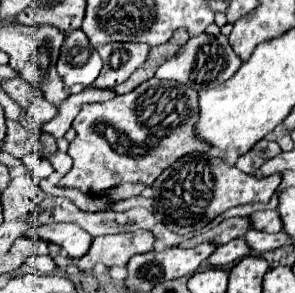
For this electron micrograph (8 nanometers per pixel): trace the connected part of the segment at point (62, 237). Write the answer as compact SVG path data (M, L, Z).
M48 224L48 226L32 228L26 232L26 238L58 244L62 252L70 258L84 256L84 252L88 252L92 244L92 236L76 224Z

